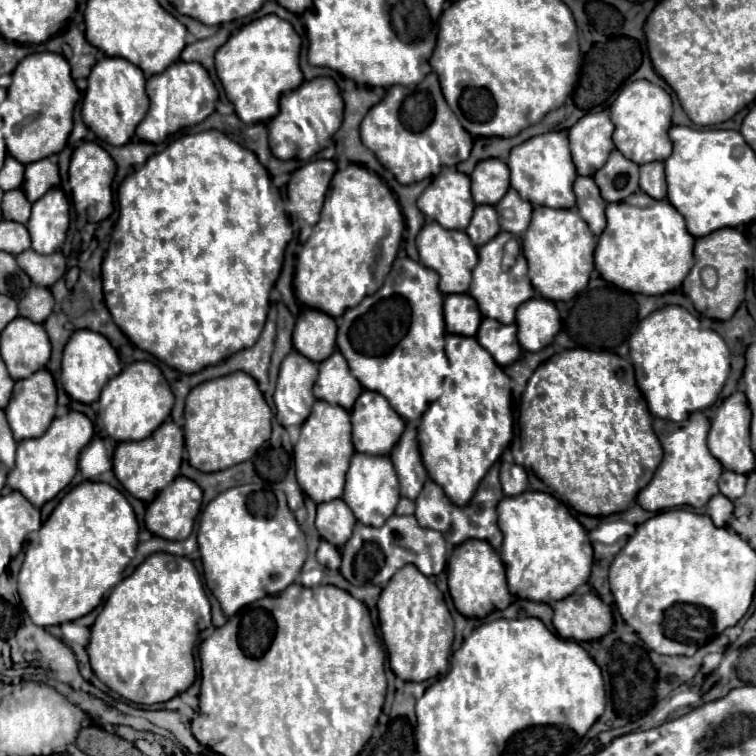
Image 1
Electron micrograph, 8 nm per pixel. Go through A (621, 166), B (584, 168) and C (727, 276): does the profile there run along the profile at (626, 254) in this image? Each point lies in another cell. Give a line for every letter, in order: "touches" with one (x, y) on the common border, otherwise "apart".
A: touches (623, 199)
B: apart
C: touches (693, 263)

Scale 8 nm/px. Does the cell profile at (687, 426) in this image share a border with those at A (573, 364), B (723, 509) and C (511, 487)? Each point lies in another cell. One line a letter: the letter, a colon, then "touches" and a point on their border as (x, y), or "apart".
A: touches (660, 460)
B: touches (710, 498)
C: apart

